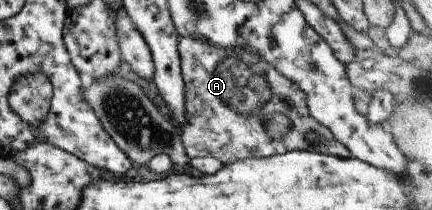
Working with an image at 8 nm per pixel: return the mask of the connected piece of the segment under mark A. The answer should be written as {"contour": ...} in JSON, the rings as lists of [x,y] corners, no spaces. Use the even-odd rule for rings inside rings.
{"contour":[[[180,37],[177,44],[180,59],[180,70],[184,87],[184,122],[180,128],[182,144],[186,156],[214,157],[222,164],[242,160],[249,157],[268,158],[275,154],[284,154],[293,150],[312,150],[320,154],[338,158],[351,158],[349,150],[341,145],[325,126],[317,123],[308,112],[304,93],[290,79],[282,76],[273,65],[260,62],[257,55],[248,49],[240,48],[230,52],[228,49],[212,46],[207,42],[193,38]],[[281,112],[292,123],[292,128],[278,140],[271,140],[264,132],[265,113]],[[308,131],[314,131],[319,137],[318,144],[310,144],[305,139]]]}

